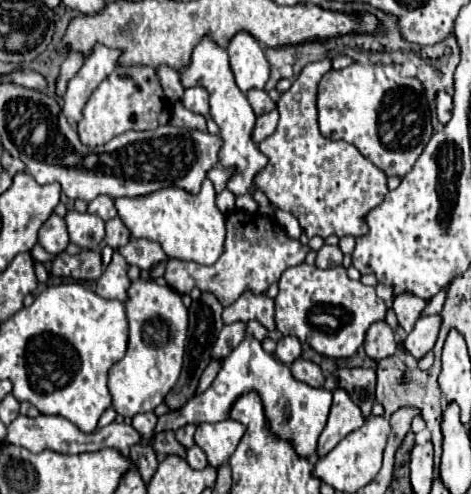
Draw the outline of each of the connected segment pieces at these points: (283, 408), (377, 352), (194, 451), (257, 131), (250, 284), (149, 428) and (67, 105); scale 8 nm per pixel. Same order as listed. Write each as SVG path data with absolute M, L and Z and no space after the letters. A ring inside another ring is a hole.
M245 337L241 341L241 345L235 347L225 357L221 371L217 373L215 381L211 383L211 387L205 393L195 395L179 413L167 413L167 415L159 417L157 433L165 431L165 429L177 431L179 427L183 427L187 423L199 425L199 423L215 423L228 419L235 399L249 391L259 393L271 435L275 435L277 439L287 439L295 447L295 453L301 459L309 459L317 453L315 447L317 447L317 439L327 423L327 415L329 415L329 407L331 407L331 393L325 389L311 387L303 381L297 381L285 363L281 363L279 359L275 359L273 355L263 351L261 343L255 337ZM293 421L299 421L299 427L291 427Z
M385 321L373 323L373 325L367 329L363 347L365 347L365 353L367 353L371 359L375 359L375 361L395 355L395 353L397 353L397 343L395 343L395 333L393 333L393 329L391 329Z
M193 445L193 447L189 447L189 449L187 449L185 459L187 459L187 463L189 463L193 469L203 469L203 467L207 467L205 453L203 453L197 445Z
M275 109L275 111L269 111L269 113L265 113L265 115L259 115L251 139L255 139L255 143L261 143L265 137L269 137L269 135L275 131L277 121L279 121L277 109Z
M231 211L225 215L225 247L215 265L199 265L193 261L169 259L165 269L167 285L177 291L179 295L189 295L193 287L201 289L203 293L213 293L223 307L235 303L241 293L265 293L271 283L275 283L281 273L289 267L295 267L305 261L305 255L311 251L309 245L303 245L297 239L291 239L285 229L267 215L261 213L247 213L247 211Z
M139 413L139 415L133 417L133 427L141 435L141 445L147 445L153 439L155 423L157 423L157 415L155 413Z
M95 45L87 55L83 67L77 71L73 79L67 81L67 91L63 97L63 113L67 115L71 125L77 125L81 119L83 105L87 103L93 89L111 75L121 57L119 49L109 49L105 45Z

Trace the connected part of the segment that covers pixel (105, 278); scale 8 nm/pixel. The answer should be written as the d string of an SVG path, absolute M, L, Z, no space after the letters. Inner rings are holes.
M115 251L111 263L97 281L95 293L105 299L127 301L127 287L131 287L131 279L127 277L127 271L129 271L129 263Z

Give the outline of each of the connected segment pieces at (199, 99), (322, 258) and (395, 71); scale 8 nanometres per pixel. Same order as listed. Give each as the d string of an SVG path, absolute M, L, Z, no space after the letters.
M191 87L185 89L183 97L181 97L183 107L187 107L189 111L195 111L199 115L207 115L209 113L209 95L203 87Z
M323 245L317 251L317 267L319 269L329 269L329 267L337 267L343 261L343 253L337 245Z
M353 63L345 69L331 69L323 75L317 89L317 111L319 127L327 139L343 139L357 147L363 157L367 157L375 167L379 167L387 177L403 177L409 173L423 153L427 141L431 139L431 115L425 99L423 85L415 77L401 75L399 65L359 65Z

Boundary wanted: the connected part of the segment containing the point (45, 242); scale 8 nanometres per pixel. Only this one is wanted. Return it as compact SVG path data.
M53 213L41 227L39 231L39 245L51 253L51 255L59 255L61 251L67 249L69 245L69 237L67 237L67 225L63 221L63 217L59 217L57 213Z

